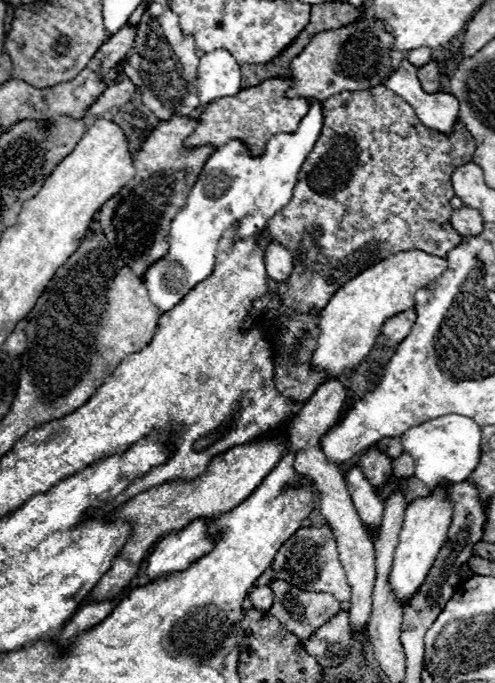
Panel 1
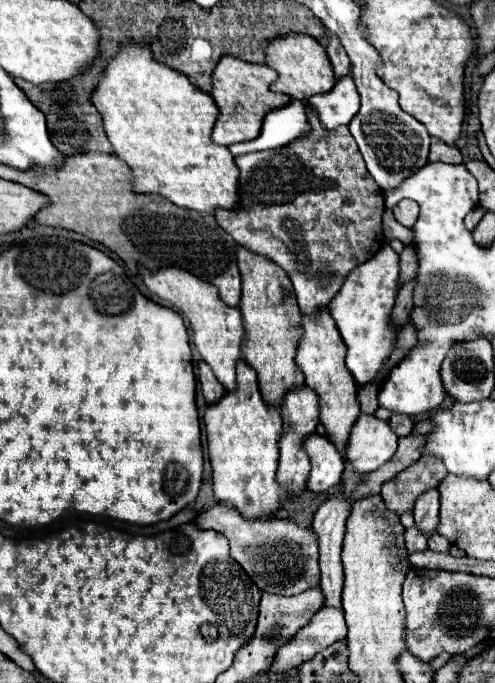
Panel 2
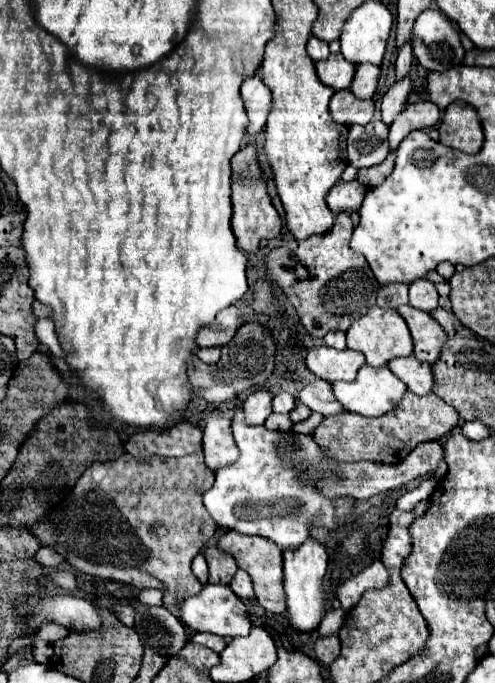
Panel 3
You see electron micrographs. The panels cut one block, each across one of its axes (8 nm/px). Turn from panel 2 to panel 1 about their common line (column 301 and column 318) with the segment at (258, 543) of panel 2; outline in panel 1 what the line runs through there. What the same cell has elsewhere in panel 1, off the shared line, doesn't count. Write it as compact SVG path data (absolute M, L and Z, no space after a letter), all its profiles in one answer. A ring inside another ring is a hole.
M304 526L304 528L298 528L278 548L278 554L274 556L274 562L270 566L270 582L274 582L274 580L290 582L292 586L298 586L300 590L328 592L340 602L350 600L350 586L346 582L346 572L344 572L344 568L338 560L336 538L334 538L330 526L322 526L322 528Z

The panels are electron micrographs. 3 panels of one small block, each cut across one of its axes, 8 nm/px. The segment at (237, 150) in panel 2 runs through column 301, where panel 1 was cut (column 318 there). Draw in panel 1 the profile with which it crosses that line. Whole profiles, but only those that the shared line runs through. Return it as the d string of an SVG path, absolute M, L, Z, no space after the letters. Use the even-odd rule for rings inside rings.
M312 100L312 106L297 130L292 134L280 133L280 136L272 138L262 156L252 156L246 144L240 140L232 140L230 144L224 144L212 152L192 192L188 194L186 208L172 220L168 254L144 272L142 280L148 288L152 304L166 312L174 308L198 282L212 274L216 248L226 228L237 223L234 239L248 238L254 232L260 232L266 222L278 210L282 210L286 202L290 202L302 166L296 164L296 158L300 158L300 162L306 160L322 134L322 126L322 102ZM274 142L278 142L276 148Z

